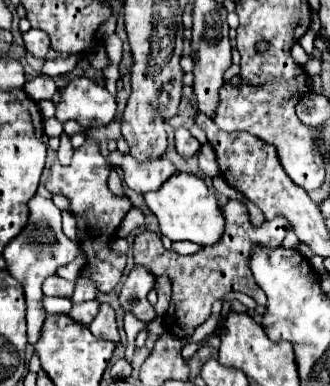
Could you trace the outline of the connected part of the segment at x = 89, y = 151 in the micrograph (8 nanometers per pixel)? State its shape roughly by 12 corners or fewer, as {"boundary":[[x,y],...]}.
{"boundary":[[88,138],[46,188],[70,198],[86,254],[82,274],[110,292],[126,266],[108,240],[128,198],[106,184],[108,160]]}

